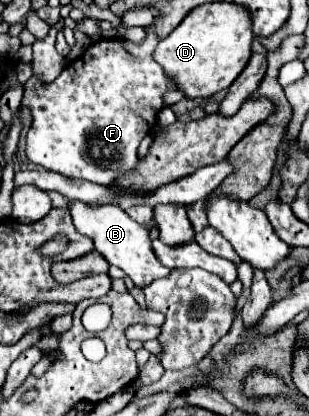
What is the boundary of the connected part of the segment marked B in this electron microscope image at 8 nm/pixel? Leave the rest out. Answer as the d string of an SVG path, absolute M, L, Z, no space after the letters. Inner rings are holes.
M72 201L70 215L72 215L72 223L74 223L76 231L90 237L94 241L96 251L110 265L120 267L134 281L134 285L144 287L144 285L152 283L152 279L168 275L170 269L158 263L158 259L150 247L152 243L150 243L148 231L142 229L124 209L120 209L116 205L88 205L84 201Z

